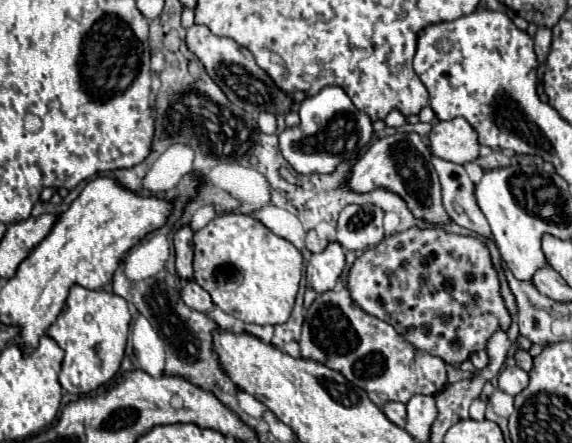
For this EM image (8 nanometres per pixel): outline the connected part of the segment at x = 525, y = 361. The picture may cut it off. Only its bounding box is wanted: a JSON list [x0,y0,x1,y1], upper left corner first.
[514,348,532,372]

